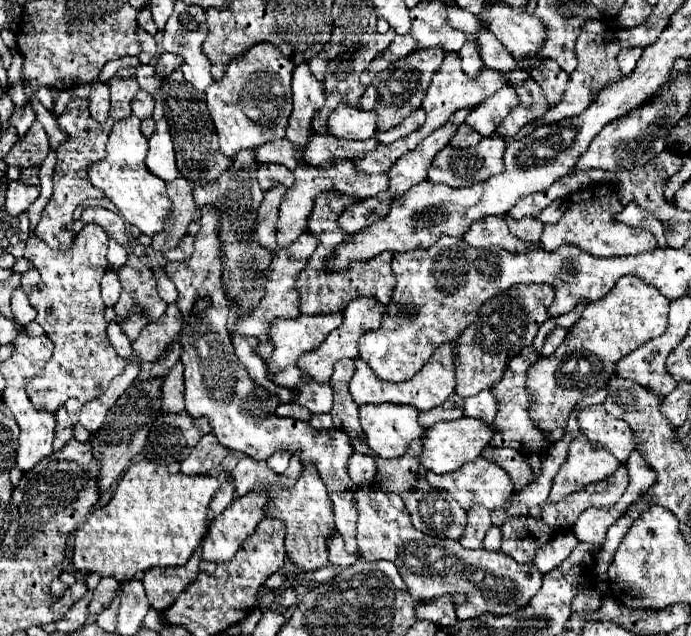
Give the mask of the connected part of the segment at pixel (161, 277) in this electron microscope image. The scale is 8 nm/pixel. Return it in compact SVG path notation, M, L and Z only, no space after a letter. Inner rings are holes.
M155 269L153 271L153 275L155 275L155 279L157 279L157 287L159 287L159 295L165 299L165 303L175 303L177 301L177 291L175 291L175 285L169 281L169 277L165 275L165 271L161 271L161 269Z

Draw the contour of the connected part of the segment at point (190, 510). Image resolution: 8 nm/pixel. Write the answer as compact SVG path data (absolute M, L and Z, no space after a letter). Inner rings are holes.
M137 461L119 479L111 501L95 509L77 529L73 565L81 573L99 573L129 581L153 567L187 563L205 537L205 515L215 497L215 477L171 475L166 465Z

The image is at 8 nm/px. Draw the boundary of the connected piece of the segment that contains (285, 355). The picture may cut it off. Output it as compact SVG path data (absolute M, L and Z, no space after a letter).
M343 313L323 315L299 315L297 319L277 319L271 325L269 339L273 341L273 357L267 363L271 373L281 373L287 365L295 365L297 359L317 349L323 339L341 325Z

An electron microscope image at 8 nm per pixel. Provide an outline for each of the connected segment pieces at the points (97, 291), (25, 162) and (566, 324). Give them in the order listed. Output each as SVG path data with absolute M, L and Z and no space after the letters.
M85 225L85 229L77 233L73 247L67 251L55 251L31 235L23 257L29 259L33 269L41 275L35 289L29 291L31 307L37 309L35 321L55 343L55 353L41 369L39 379L27 381L27 397L33 407L55 415L71 397L81 403L99 397L107 391L111 379L125 367L125 361L107 339L107 321L103 317L105 303L101 299L101 277L107 271L107 233L99 225Z
M35 121L33 127L29 129L29 133L11 147L9 155L5 157L5 163L21 167L21 169L41 167L47 153L49 153L49 141L47 141L45 129L39 121Z
M581 301L571 313L567 313L567 315L561 315L561 317L557 317L555 319L555 323L559 325L559 327L563 327L563 329L571 329L577 321L579 321L579 315L581 315L581 311L583 311L583 307L585 307L587 303L585 301Z

